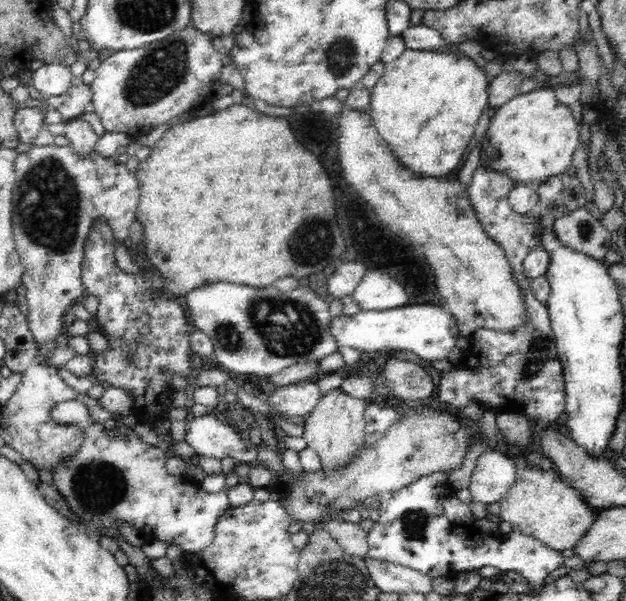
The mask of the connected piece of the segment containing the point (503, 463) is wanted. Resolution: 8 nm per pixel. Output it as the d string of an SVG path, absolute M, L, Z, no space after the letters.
M486 449L476 461L468 487L472 500L485 506L500 502L507 489L515 485L516 475L514 460L495 449Z

